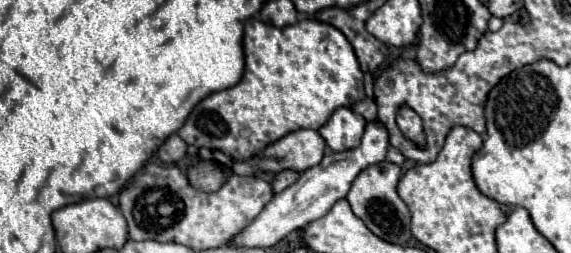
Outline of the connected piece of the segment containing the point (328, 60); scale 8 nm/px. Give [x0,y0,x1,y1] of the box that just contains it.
[178,18,364,160]

